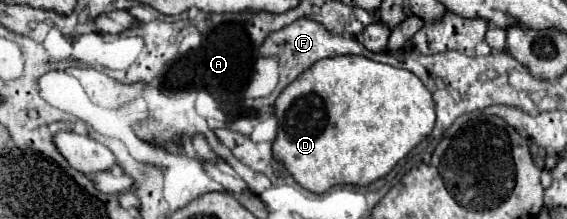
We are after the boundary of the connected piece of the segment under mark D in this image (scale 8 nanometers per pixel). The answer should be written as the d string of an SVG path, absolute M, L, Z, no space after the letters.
M354 55L316 61L308 73L302 73L280 93L274 115L278 119L278 133L272 143L272 157L290 171L296 183L312 193L324 193L334 185L374 183L426 139L436 121L432 95L414 73Z

